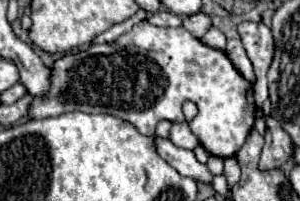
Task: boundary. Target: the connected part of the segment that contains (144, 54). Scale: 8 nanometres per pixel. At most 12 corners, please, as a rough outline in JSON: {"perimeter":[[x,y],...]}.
{"perimeter":[[133,25],[65,55],[31,119],[109,113],[153,137],[189,123],[235,155],[253,87],[185,27]]}

